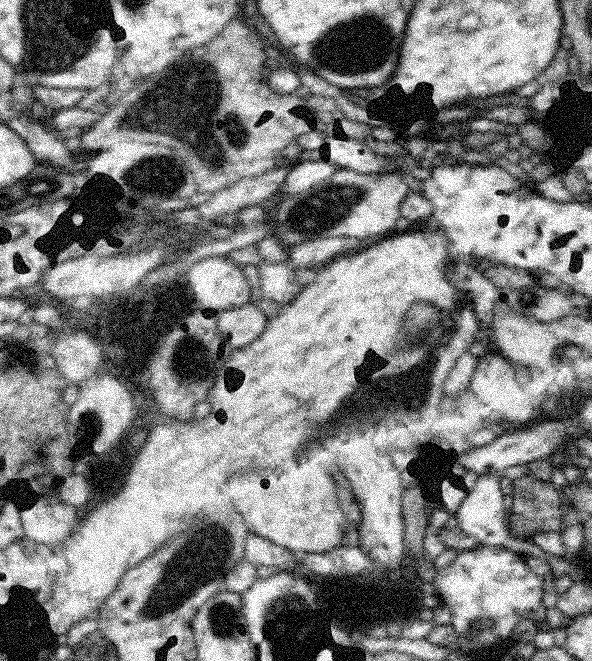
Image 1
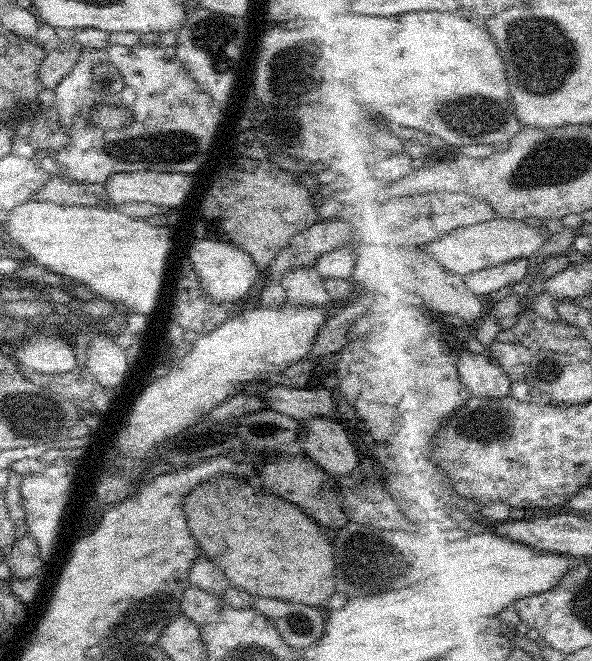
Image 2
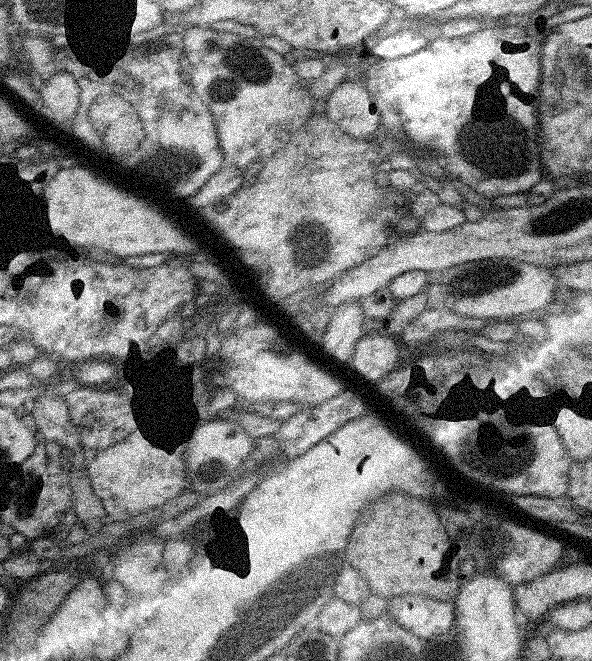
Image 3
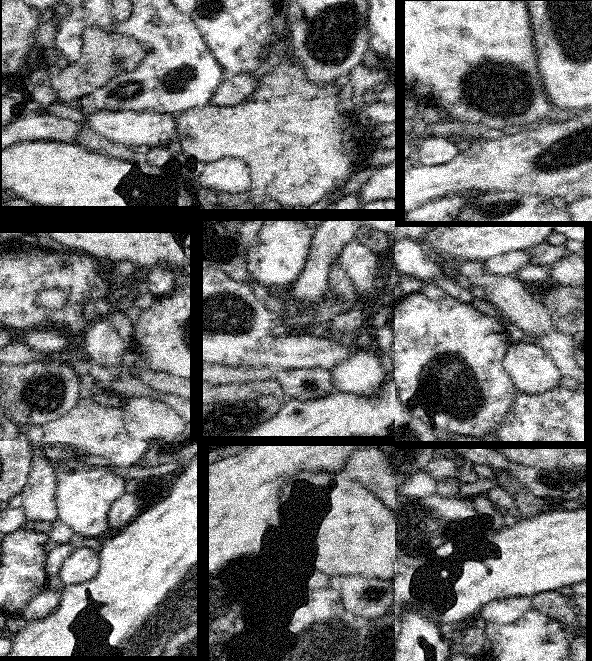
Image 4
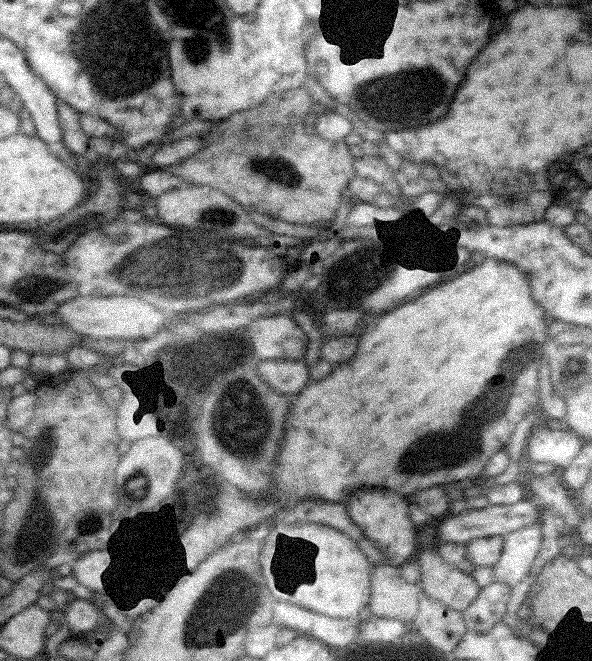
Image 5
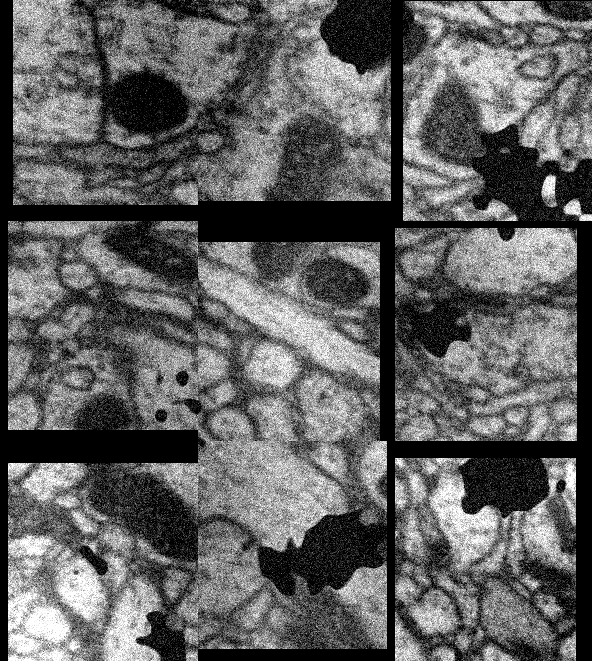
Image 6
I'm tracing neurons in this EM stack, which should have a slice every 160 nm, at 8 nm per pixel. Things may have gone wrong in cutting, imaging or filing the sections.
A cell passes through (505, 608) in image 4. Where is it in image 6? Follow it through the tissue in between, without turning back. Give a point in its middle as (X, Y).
(48, 621)

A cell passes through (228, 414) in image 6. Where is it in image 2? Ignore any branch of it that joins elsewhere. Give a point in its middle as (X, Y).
(325, 441)

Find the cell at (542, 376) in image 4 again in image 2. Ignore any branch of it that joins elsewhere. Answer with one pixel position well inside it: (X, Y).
(483, 377)

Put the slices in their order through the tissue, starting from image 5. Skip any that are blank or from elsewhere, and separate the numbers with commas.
5, 1, 6, 3, 4, 2

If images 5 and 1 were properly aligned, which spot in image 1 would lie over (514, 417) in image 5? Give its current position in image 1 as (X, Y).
(463, 362)

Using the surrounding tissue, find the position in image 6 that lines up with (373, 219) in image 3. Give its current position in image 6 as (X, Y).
(230, 185)

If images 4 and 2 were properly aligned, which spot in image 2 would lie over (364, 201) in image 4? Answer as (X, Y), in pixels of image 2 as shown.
(322, 253)

